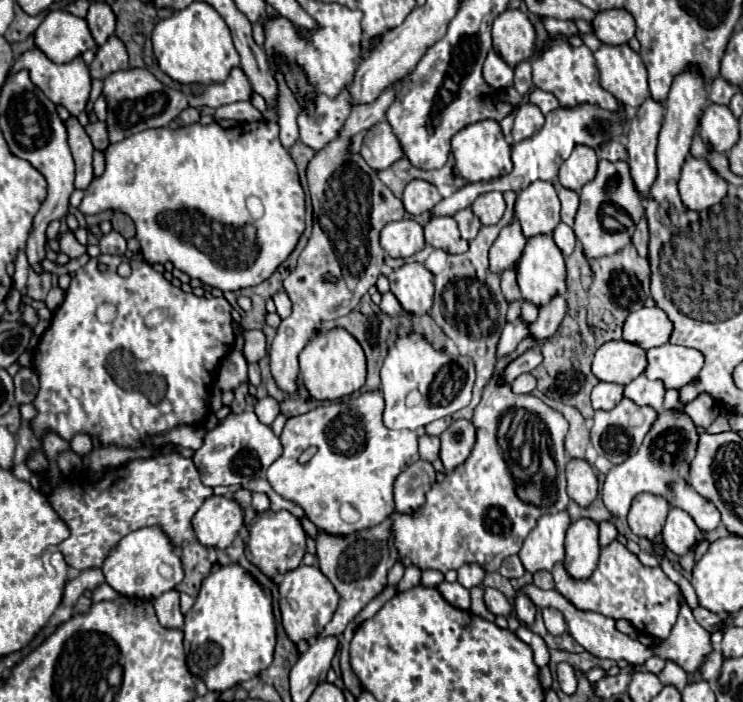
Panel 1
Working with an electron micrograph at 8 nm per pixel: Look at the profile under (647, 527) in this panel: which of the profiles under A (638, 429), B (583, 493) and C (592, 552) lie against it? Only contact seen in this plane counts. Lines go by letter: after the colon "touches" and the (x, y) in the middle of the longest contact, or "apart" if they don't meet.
A: apart
B: apart
C: apart

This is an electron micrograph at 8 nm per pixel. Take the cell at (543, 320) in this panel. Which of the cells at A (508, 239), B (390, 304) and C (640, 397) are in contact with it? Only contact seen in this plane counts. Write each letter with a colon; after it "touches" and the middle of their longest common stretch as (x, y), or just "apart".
A: apart
B: apart
C: apart

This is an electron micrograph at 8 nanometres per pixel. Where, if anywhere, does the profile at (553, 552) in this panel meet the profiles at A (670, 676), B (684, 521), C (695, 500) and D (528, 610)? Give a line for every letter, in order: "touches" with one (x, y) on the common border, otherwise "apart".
A: apart
B: apart
C: apart
D: apart

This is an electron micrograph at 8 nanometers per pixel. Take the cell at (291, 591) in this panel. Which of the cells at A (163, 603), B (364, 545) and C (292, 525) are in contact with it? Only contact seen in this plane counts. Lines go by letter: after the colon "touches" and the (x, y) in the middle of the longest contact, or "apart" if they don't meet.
A: apart
B: touches (327, 578)
C: touches (289, 571)

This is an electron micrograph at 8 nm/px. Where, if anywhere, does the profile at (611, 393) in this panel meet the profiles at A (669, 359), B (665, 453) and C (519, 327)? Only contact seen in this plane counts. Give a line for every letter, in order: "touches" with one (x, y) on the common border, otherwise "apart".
A: apart
B: apart
C: apart

